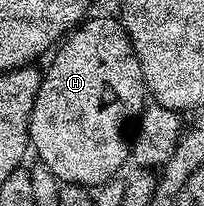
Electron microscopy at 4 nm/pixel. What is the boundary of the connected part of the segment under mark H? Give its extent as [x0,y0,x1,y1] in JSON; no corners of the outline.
[30,17,148,187]

